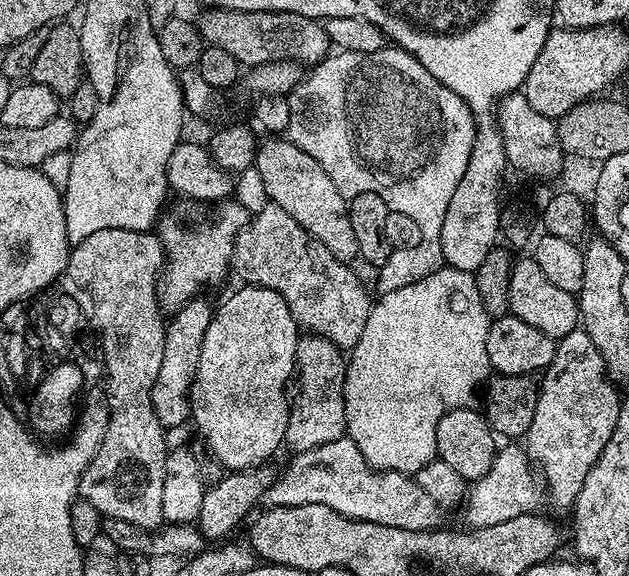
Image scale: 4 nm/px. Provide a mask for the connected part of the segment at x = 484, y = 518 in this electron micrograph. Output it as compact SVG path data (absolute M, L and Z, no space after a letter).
M511 442L508 448L500 447L495 453L495 460L480 480L470 485L462 505L463 520L468 529L497 526L497 522L509 522L509 518L521 518L521 514L540 511L539 503L545 500L540 477L530 458L518 443Z

